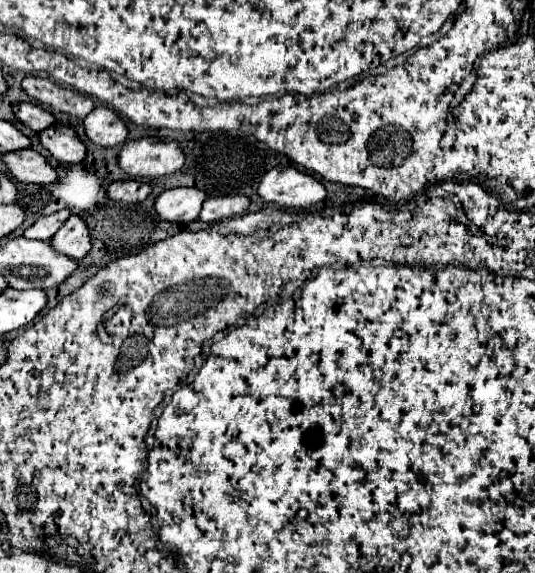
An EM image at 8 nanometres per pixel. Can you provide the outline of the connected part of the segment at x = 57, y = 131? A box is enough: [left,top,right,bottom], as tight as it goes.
[38,124,86,164]

